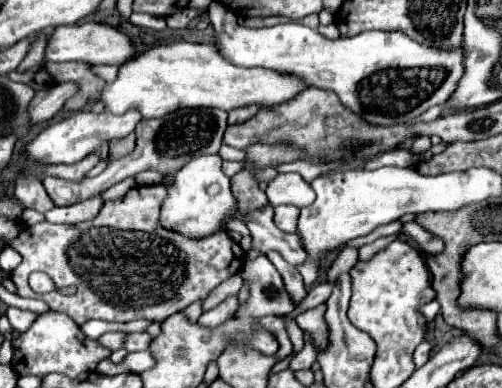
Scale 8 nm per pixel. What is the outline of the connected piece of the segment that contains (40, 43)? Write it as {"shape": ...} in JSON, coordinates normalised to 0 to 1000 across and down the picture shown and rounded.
{"shape":[[[80,82],[64,113],[64,129],[56,134],[56,144],[48,149],[48,160],[36,170],[40,186],[64,175],[64,170],[84,170],[88,165],[88,124],[92,124],[92,108],[96,108],[96,93],[88,82]]]}

